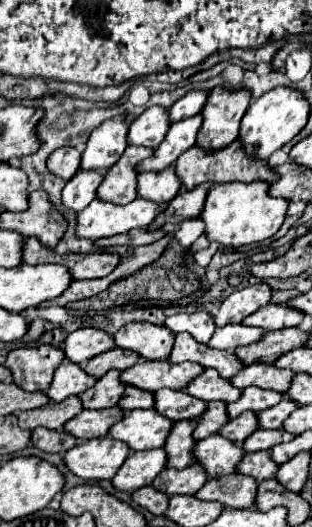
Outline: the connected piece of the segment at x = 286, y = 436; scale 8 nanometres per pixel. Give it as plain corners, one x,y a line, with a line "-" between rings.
256,429
244,443
242,443
242,449
244,451
262,451
262,449
270,449
278,443
286,443
290,441
294,435
292,433
286,433
284,429

